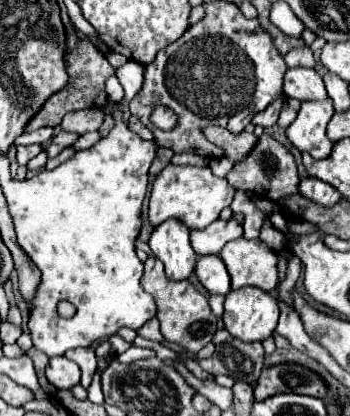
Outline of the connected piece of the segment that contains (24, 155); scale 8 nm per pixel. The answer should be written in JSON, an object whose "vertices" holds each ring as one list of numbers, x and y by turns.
{"vertices":[[18,145,16,149,18,149,18,155,16,155,18,165,26,165,32,157,36,157,36,155,42,151,40,145,30,145,30,147,22,147,22,145]]}

